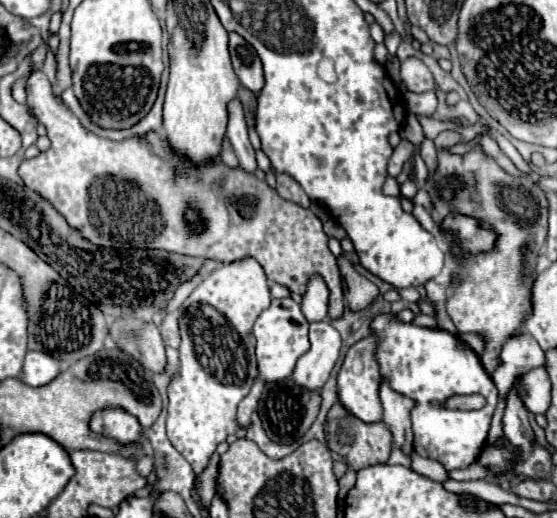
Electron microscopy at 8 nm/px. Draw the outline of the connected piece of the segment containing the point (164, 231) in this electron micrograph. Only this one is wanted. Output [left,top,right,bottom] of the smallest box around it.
[20,72,344,318]

